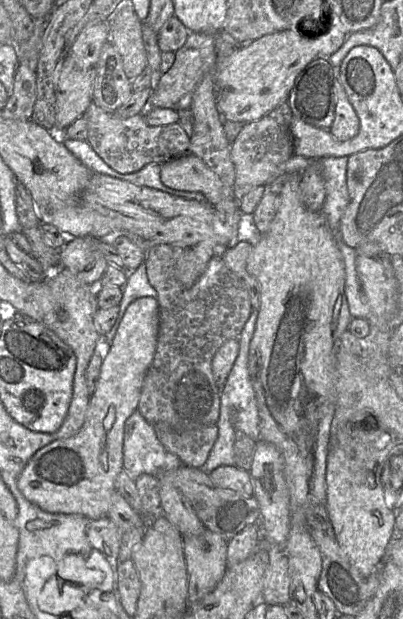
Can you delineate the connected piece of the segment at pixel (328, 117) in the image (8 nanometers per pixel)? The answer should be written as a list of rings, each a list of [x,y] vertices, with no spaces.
[[[319,57],[312,60],[297,76],[294,86],[288,96],[288,104],[293,116],[317,128],[329,130],[335,117],[336,95],[335,83],[338,80],[338,68],[335,68],[329,58]]]

